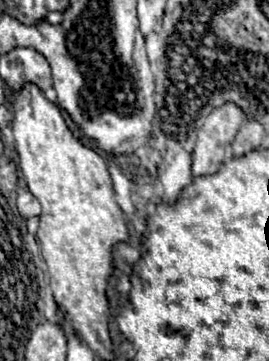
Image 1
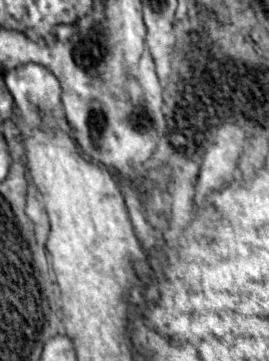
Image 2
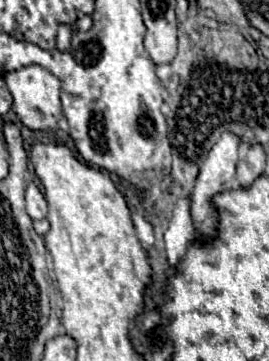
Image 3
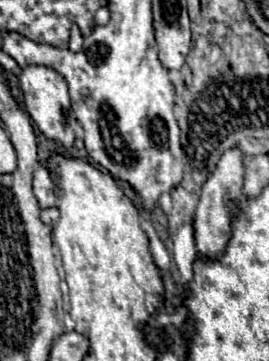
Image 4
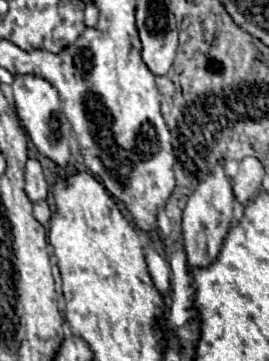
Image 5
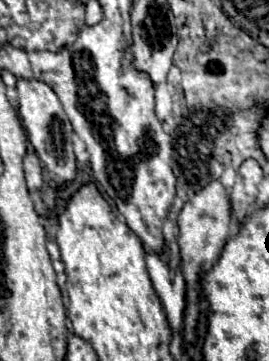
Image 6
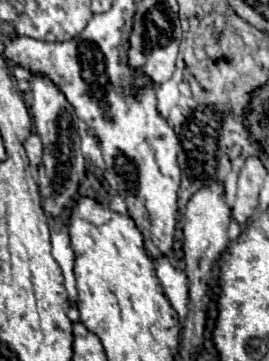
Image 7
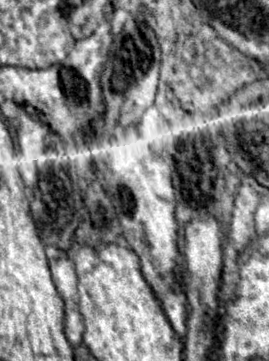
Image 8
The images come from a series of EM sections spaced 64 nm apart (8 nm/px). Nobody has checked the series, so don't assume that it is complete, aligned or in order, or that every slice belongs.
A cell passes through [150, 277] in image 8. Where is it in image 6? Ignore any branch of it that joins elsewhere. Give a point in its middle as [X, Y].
[111, 106]

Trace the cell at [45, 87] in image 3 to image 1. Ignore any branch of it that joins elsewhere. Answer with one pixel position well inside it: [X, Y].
[26, 67]

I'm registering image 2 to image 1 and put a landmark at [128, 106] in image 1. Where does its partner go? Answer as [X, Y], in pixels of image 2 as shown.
[136, 118]

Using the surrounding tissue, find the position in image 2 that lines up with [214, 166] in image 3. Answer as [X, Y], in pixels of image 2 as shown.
[214, 166]

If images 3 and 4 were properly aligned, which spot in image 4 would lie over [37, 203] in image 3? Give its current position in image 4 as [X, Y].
[45, 199]

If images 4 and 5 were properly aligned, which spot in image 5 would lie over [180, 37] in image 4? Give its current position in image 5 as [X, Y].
[167, 37]

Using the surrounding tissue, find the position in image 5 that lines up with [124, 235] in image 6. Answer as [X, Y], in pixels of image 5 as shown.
[124, 235]

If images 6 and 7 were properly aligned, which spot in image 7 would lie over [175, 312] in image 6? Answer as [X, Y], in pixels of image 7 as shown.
[179, 302]

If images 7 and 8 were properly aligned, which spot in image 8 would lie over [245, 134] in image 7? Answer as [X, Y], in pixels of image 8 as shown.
[240, 152]

